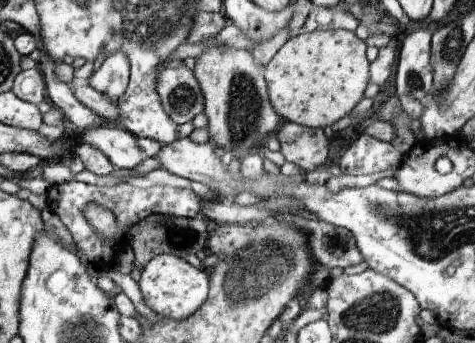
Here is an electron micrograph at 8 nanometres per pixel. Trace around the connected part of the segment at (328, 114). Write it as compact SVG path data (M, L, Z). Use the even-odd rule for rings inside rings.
M316 30L290 38L264 67L270 103L286 122L318 129L349 115L370 83L367 46L354 32Z

